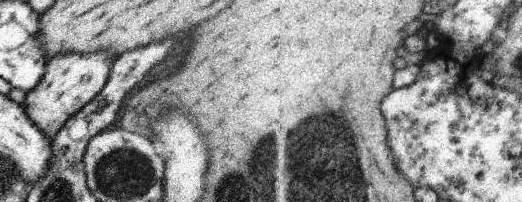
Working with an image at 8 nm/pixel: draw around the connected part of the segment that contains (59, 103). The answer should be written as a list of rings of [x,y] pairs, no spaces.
[[[58,53],[46,63],[46,73],[38,81],[36,87],[32,87],[24,95],[24,103],[21,103],[24,113],[40,133],[46,135],[46,139],[53,140],[58,129],[64,125],[68,117],[77,113],[88,101],[98,95],[98,91],[104,87],[112,67],[112,55],[106,53]]]

